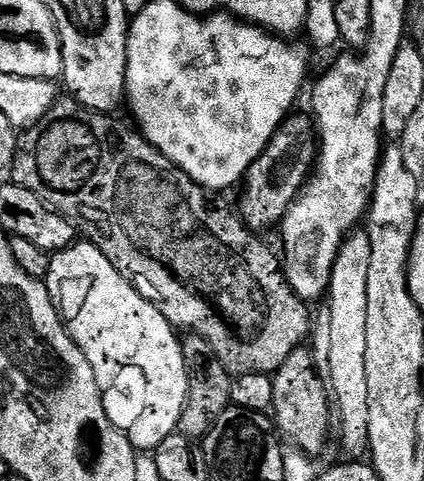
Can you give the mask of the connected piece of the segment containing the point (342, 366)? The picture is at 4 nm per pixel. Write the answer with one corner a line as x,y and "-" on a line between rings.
357,230
350,233
346,237
344,243
341,245
340,252
336,256
335,266
332,268
332,278
329,283
329,290
327,293
327,301
329,300
329,329
326,329
326,336
328,338
328,373
327,380
329,388
335,403
335,410
339,412
339,422
341,424
341,446
346,456
351,460
362,459
367,453
369,448
369,431
368,431
368,381
367,381
367,281
368,281
368,267
371,266
371,242
368,238
366,231

